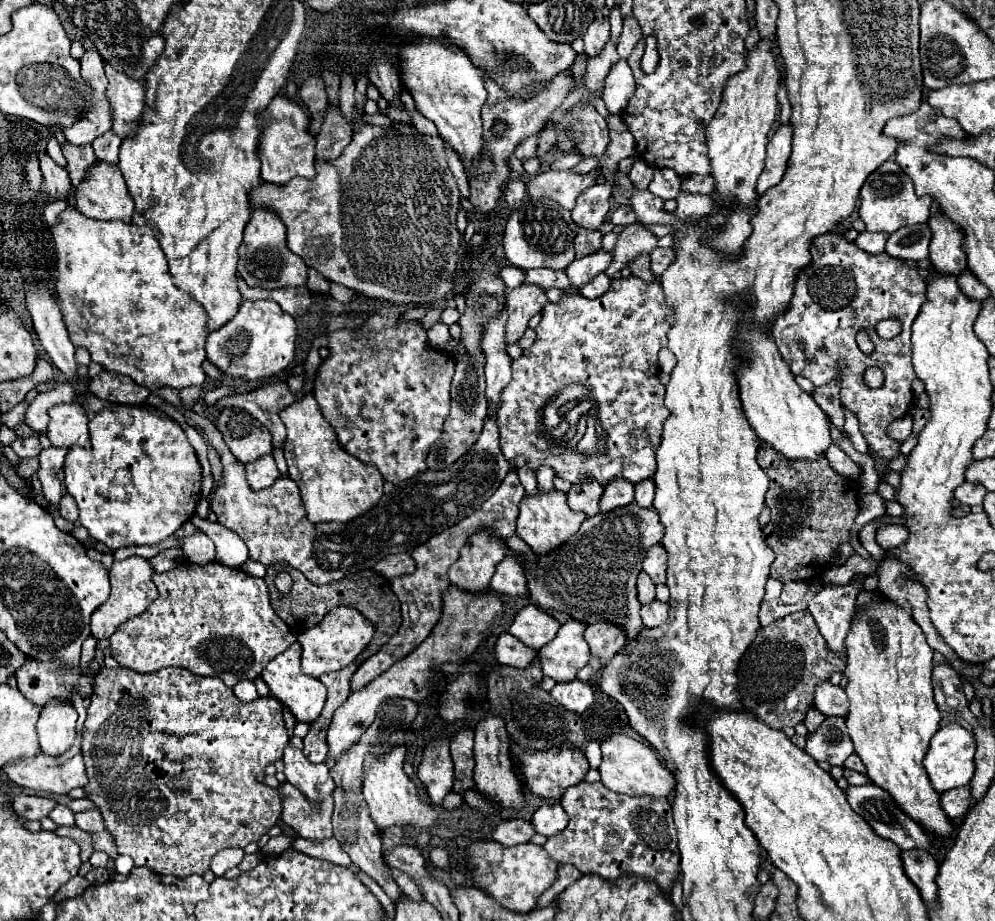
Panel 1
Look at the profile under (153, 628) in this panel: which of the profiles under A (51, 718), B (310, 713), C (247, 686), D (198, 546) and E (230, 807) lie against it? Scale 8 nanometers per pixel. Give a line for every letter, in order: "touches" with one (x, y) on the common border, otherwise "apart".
A: apart
B: touches (274, 657)
C: touches (243, 678)
D: touches (198, 563)
E: touches (178, 667)

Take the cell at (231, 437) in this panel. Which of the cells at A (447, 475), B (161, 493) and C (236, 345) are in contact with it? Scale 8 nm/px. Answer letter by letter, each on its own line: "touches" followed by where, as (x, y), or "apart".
A: touches (227, 445)
B: apart
C: apart

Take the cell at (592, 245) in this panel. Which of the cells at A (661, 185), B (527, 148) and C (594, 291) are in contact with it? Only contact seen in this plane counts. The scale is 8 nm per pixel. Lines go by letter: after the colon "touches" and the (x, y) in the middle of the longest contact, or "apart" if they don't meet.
A: apart
B: apart
C: apart

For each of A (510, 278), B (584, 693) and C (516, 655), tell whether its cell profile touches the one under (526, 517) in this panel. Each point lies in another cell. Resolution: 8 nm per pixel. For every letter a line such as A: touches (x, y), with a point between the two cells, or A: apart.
A: apart
B: apart
C: apart

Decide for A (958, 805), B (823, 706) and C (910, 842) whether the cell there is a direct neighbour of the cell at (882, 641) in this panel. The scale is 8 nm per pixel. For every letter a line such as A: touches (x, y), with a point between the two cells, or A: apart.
A: touches (944, 811)
B: touches (848, 701)
C: touches (902, 809)

